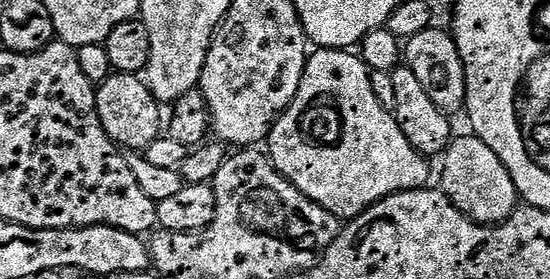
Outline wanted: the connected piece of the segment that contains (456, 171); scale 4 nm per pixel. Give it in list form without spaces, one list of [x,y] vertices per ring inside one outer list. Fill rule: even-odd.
[[[466,134],[460,138],[452,139],[450,148],[442,157],[443,184],[442,191],[446,192],[453,203],[464,212],[471,220],[488,226],[498,226],[515,213],[517,207],[517,193],[515,183],[505,170],[501,158],[485,146],[479,137],[474,134]]]

